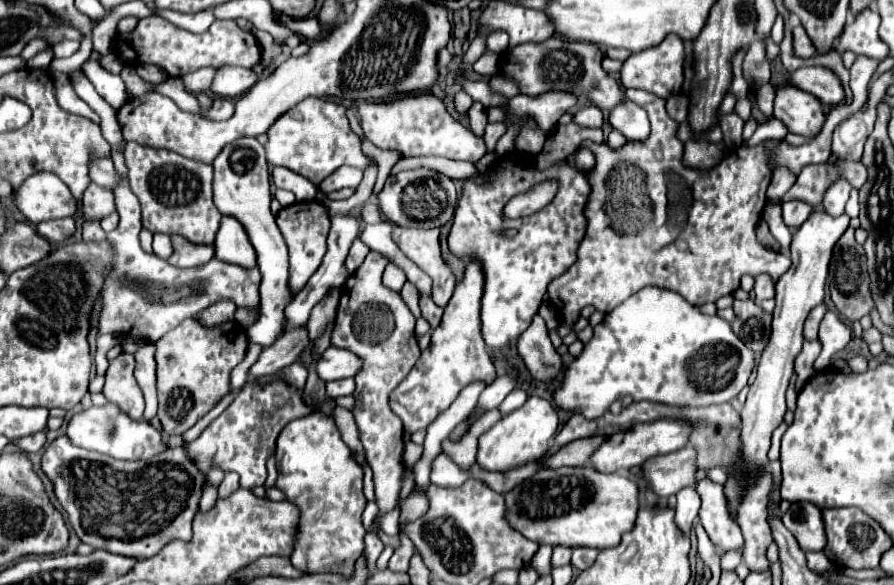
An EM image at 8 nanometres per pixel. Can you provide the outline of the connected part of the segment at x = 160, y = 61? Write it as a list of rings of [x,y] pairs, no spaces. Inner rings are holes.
[[[145,17],[139,21],[137,29],[131,35],[121,37],[119,53],[129,65],[145,65],[145,63],[159,65],[171,77],[183,77],[203,67],[213,67],[213,69],[219,69],[223,65],[253,67],[261,61],[261,51],[257,47],[255,37],[251,33],[245,33],[241,27],[237,27],[235,21],[215,21],[209,27],[209,33],[195,35],[185,29],[179,29],[177,25],[165,21],[163,17]],[[127,45],[133,45],[135,51],[129,51]]]

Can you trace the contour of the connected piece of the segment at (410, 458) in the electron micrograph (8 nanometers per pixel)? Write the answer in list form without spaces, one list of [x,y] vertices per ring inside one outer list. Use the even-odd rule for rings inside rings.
[[[407,441],[407,443],[405,443],[405,453],[403,453],[405,465],[413,467],[415,461],[421,457],[421,453],[423,453],[423,447],[421,447],[421,445],[417,445],[417,443],[413,443],[413,441]]]

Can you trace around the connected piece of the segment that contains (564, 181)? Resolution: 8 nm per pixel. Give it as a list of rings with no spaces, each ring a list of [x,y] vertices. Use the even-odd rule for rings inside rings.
[[[517,157],[515,163],[501,161],[495,171],[495,181],[487,181],[487,185],[465,181],[447,243],[457,257],[463,257],[465,261],[469,257],[479,257],[483,261],[487,291],[483,293],[481,305],[481,331],[487,349],[499,353],[531,325],[531,319],[547,293],[547,285],[575,263],[577,247],[585,235],[583,207],[587,203],[589,185],[579,185],[579,171],[567,167],[565,161],[553,163],[539,173],[531,159]],[[545,181],[557,181],[559,185],[557,195],[549,205],[521,219],[507,219],[503,215],[503,207],[511,197],[527,193],[533,185]],[[503,229],[517,229],[519,233],[513,239],[505,239],[501,237]]]

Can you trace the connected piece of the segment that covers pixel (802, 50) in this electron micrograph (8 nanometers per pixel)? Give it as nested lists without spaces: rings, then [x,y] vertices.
[[[797,25],[795,29],[793,29],[793,47],[795,47],[795,53],[797,55],[807,55],[807,57],[811,57],[813,53],[817,53],[817,49],[815,49],[815,43],[809,39],[809,35],[805,33],[805,27],[803,25]]]

